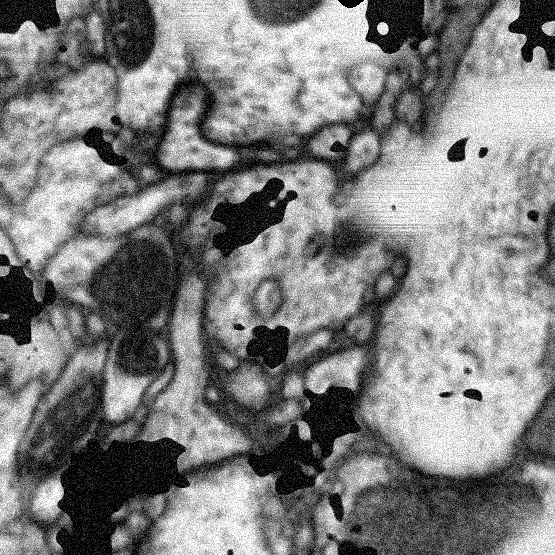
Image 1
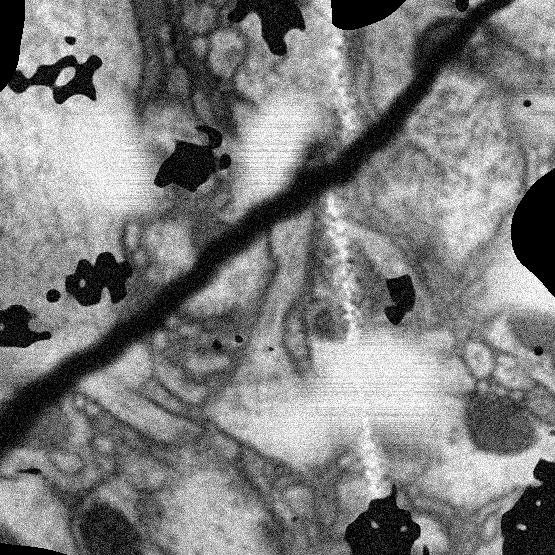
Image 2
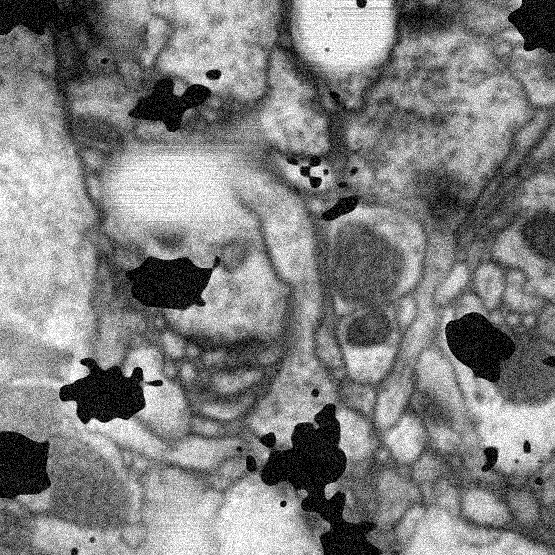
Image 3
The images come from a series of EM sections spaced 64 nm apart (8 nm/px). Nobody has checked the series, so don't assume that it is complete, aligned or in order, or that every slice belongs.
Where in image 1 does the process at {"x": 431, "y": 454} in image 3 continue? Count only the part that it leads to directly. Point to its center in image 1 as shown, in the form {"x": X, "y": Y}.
{"x": 36, "y": 553}

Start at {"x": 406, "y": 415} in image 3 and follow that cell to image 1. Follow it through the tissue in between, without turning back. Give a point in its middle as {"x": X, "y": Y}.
{"x": 49, "y": 500}

